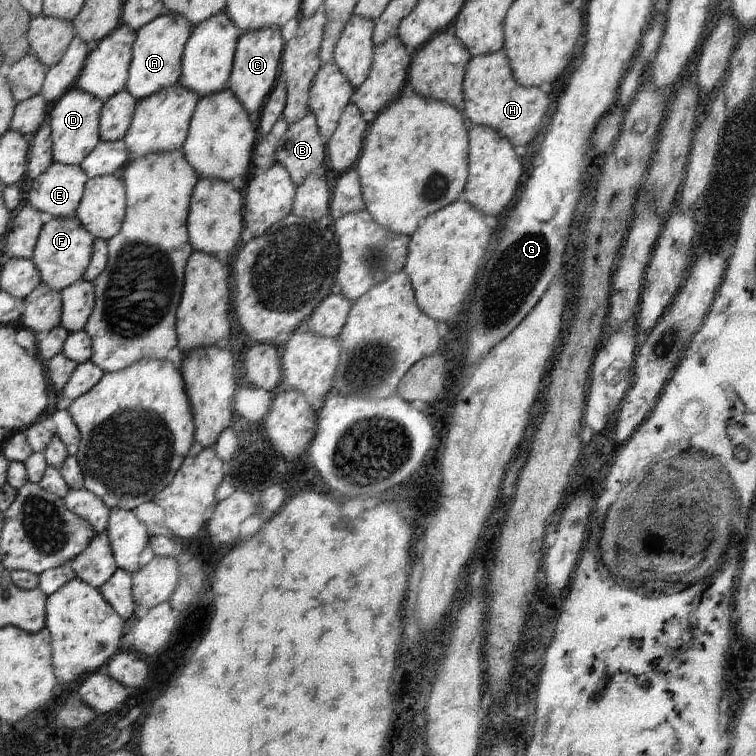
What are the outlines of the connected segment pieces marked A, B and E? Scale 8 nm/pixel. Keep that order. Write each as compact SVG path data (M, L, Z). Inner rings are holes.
M169 11L161 14L137 32L132 50L132 65L127 90L138 100L143 100L160 90L179 83L182 73L182 58L188 40L193 35L193 27L188 18Z
M311 112L292 124L276 154L277 163L289 171L296 187L303 185L314 170L325 165L325 158L323 135L317 117Z
M53 163L32 182L27 203L37 207L47 219L75 216L89 179L82 165Z

